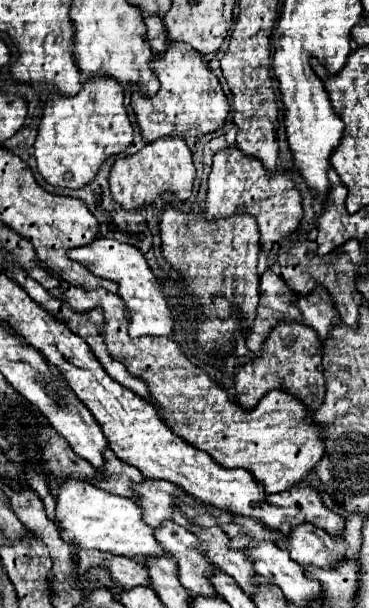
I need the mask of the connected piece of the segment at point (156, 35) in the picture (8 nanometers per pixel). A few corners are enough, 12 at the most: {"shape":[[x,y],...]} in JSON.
{"shape":[[158,16],[146,18],[146,38],[154,54],[168,48],[166,30]]}

